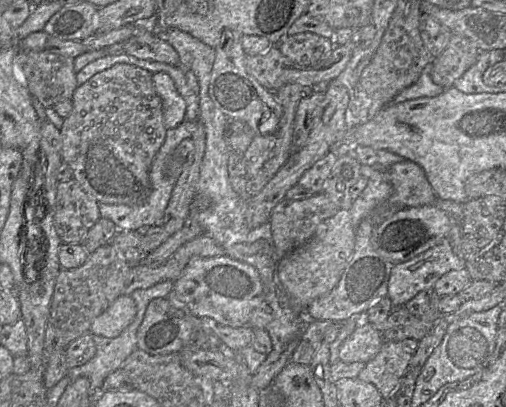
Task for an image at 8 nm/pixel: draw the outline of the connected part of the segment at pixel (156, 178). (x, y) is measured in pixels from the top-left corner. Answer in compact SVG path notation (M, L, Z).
M183 121L175 128L166 131L164 142L154 157L150 168L151 191L143 203L137 205L98 204L100 217L111 220L117 227L117 231L140 231L142 234L148 227L160 225L173 187L184 166L181 160L173 160L173 152L182 140L191 137L194 129L194 121Z

